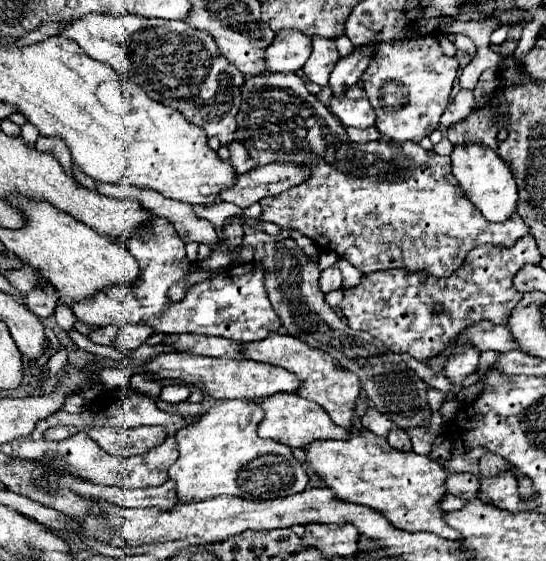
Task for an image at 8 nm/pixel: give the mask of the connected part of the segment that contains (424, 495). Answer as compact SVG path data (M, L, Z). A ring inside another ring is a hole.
M367 428L351 432L347 440L313 440L303 452L305 464L339 500L369 506L381 512L395 528L407 532L433 532L449 540L461 538L457 530L443 522L443 510L437 502L447 494L445 470L429 456L395 450L383 436L375 436Z

